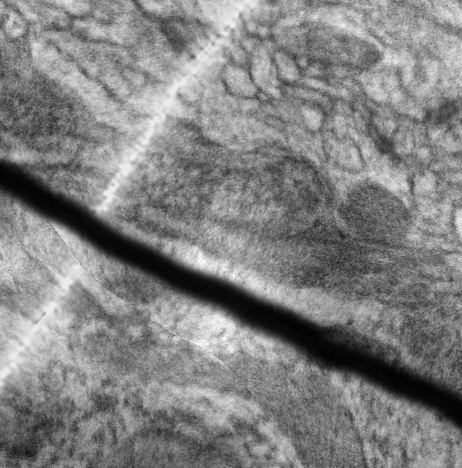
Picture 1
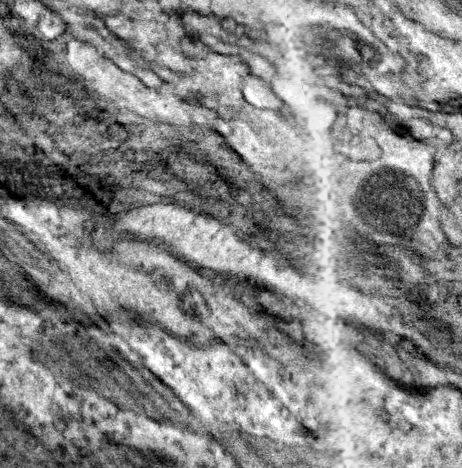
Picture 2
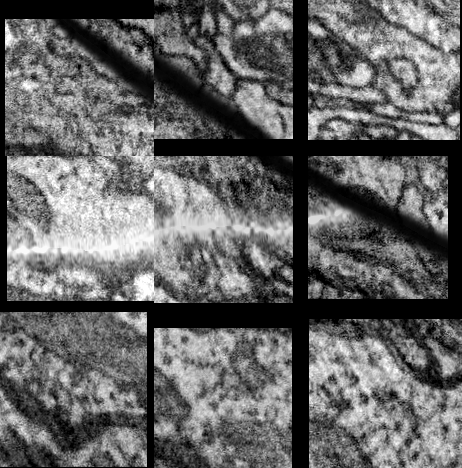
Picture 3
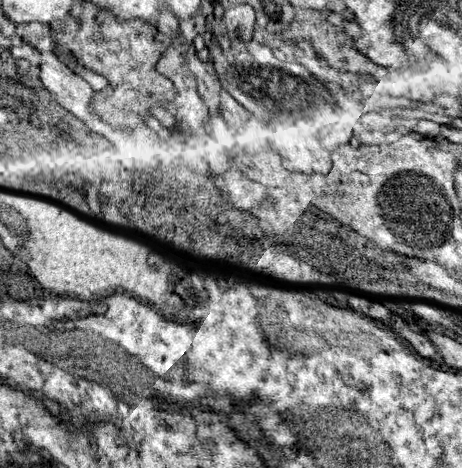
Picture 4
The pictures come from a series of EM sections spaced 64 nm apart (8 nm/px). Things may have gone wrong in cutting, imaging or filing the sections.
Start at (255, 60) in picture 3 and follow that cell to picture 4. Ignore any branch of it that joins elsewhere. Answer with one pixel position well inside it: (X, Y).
(252, 75)

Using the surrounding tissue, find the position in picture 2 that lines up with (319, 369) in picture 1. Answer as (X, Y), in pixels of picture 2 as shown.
(304, 439)

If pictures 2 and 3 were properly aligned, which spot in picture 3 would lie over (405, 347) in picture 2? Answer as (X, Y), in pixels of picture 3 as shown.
(433, 334)

